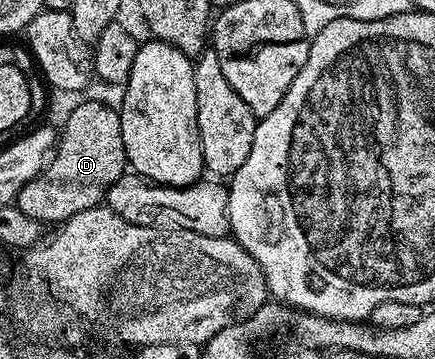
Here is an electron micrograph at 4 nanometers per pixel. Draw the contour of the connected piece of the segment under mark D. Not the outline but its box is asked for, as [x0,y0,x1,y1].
[16,101,128,223]

